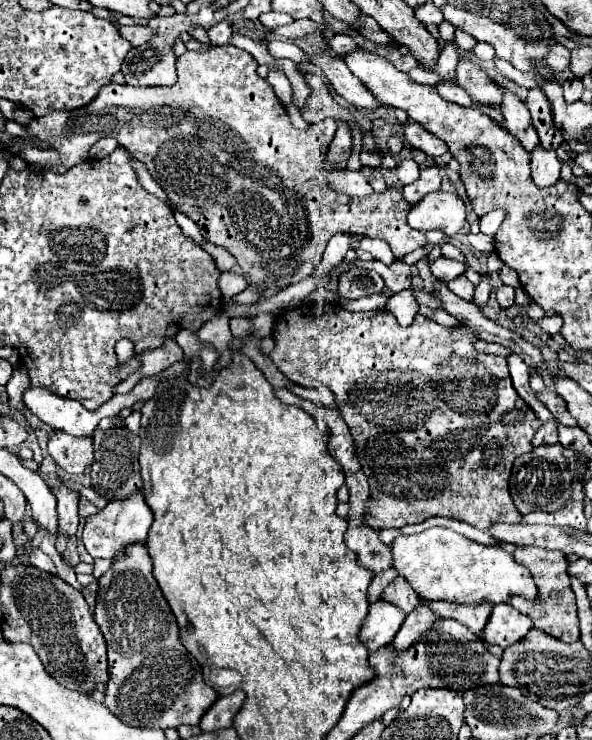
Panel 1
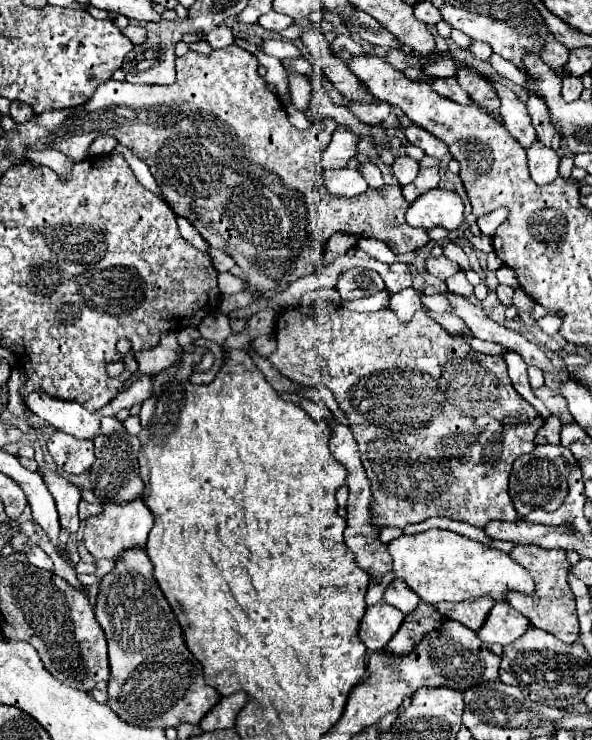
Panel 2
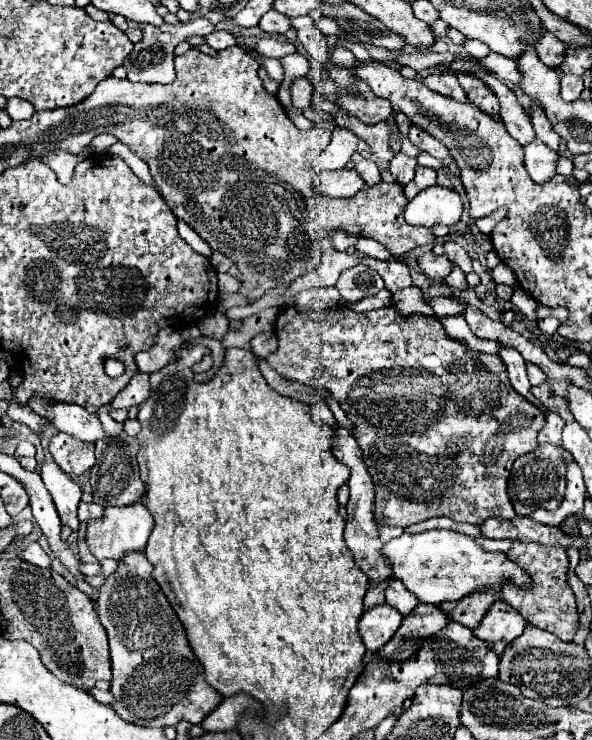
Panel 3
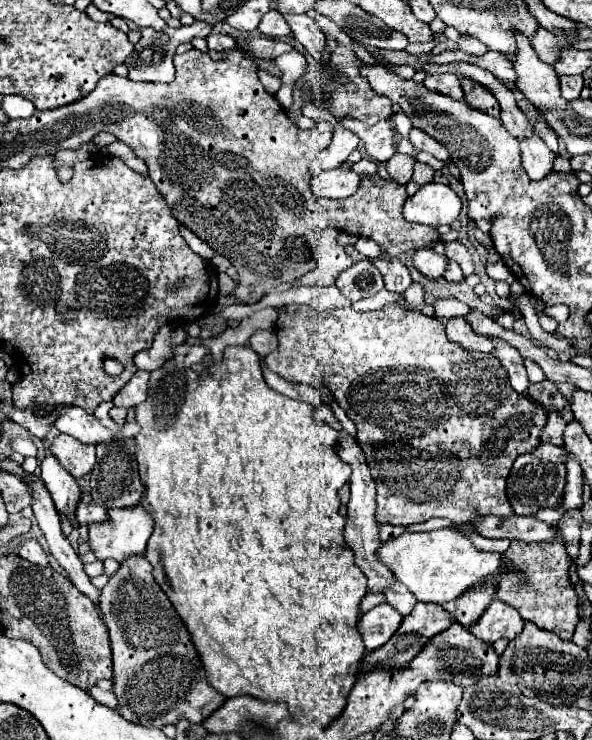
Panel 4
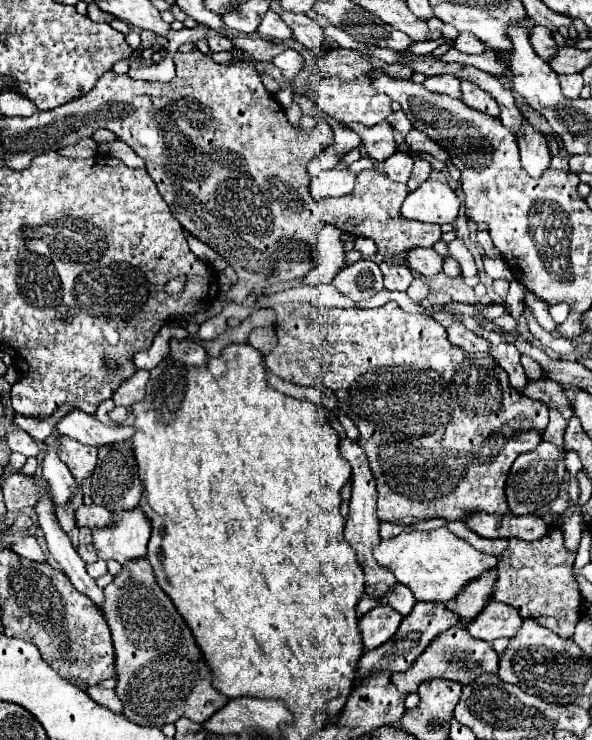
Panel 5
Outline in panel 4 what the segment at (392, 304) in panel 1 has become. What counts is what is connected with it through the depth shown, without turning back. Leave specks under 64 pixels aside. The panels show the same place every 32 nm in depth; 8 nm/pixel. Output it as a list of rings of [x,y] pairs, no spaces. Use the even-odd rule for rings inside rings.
[[[420,282],[410,284],[410,288],[404,292],[404,296],[406,296],[406,300],[410,302],[412,308],[416,308],[416,310],[428,314],[428,316],[434,316],[434,308],[424,304],[424,294],[426,294],[426,292],[424,292],[424,286],[422,286]]]

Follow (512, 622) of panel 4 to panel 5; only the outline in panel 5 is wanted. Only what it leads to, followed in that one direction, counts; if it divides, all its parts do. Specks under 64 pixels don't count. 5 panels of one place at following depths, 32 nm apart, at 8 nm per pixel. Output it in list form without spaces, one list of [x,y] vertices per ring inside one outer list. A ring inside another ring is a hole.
[[[490,600],[484,606],[484,610],[466,624],[466,630],[474,638],[492,642],[492,640],[504,638],[504,636],[512,638],[518,632],[520,624],[522,624],[522,618],[512,606]]]

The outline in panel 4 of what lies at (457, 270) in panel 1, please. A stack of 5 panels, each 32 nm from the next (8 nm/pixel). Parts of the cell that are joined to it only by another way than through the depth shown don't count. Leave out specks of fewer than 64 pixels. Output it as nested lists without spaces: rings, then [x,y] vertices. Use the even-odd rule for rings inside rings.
[[[422,248],[412,254],[412,262],[420,274],[424,274],[428,278],[436,278],[436,276],[444,274],[448,258],[436,254],[432,248]]]

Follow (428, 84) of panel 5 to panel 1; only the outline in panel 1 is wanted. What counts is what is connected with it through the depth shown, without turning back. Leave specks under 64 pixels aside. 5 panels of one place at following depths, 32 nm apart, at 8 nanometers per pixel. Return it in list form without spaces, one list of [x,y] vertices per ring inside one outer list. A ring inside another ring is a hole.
[[[438,82],[438,84],[434,84],[434,88],[442,98],[446,98],[450,102],[456,102],[456,104],[462,104],[462,106],[472,104],[472,98],[456,82]]]

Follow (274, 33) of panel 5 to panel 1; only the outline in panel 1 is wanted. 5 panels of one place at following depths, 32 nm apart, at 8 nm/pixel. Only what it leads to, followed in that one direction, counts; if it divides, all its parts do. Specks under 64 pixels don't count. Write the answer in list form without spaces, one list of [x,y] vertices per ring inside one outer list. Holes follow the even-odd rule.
[[[274,10],[262,14],[258,20],[260,20],[260,24],[262,24],[264,28],[268,28],[268,30],[274,30],[274,28],[292,24],[292,18],[290,18],[288,14],[280,14],[280,12],[274,12]]]

